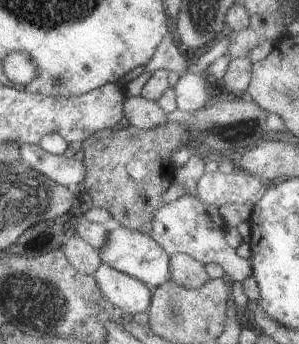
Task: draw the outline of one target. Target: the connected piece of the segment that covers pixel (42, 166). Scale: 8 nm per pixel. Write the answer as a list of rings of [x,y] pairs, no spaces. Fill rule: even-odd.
[[[30,144],[22,146],[20,152],[22,152],[22,162],[28,164],[28,167],[60,185],[74,188],[76,184],[84,181],[86,168],[83,161],[65,155],[53,155],[39,146],[30,146]]]

